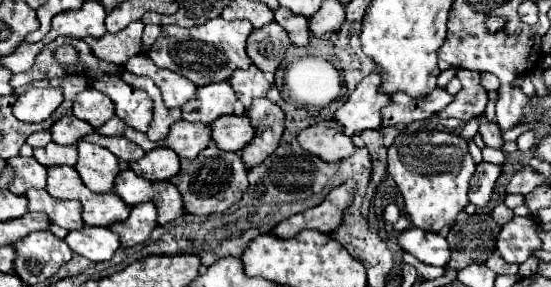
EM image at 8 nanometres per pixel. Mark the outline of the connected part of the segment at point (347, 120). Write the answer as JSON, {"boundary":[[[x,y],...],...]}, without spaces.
{"boundary":[[[368,74],[348,96],[348,100],[336,110],[334,120],[342,124],[346,136],[354,136],[354,132],[362,130],[380,128],[380,110],[390,102],[390,98],[378,94],[378,84],[378,74]]]}

